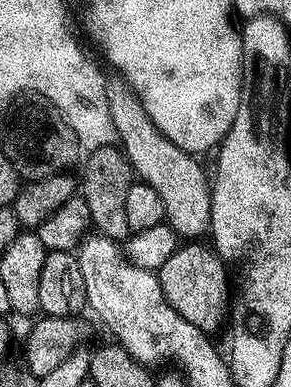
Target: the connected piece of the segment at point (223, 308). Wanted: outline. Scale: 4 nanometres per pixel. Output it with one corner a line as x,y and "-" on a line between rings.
191,240
186,244
176,245
173,256
161,264
157,271
161,292
165,292
165,300
175,309
177,316
185,316
193,328
201,328
212,332
219,325
224,325
229,314
229,297
227,298
228,267
210,245
199,240

